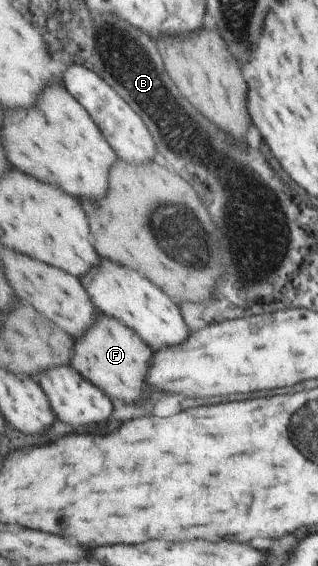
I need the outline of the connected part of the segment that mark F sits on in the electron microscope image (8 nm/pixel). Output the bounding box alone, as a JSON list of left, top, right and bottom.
[71,313,155,403]

